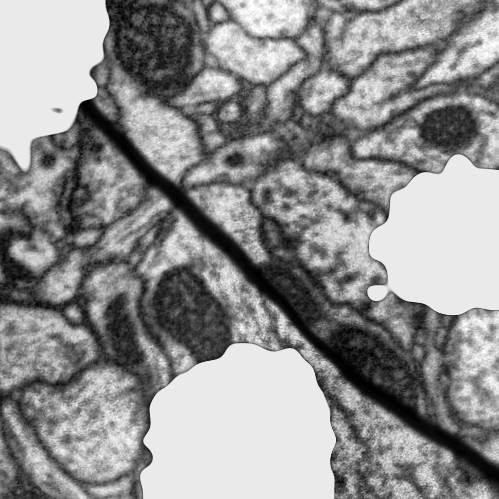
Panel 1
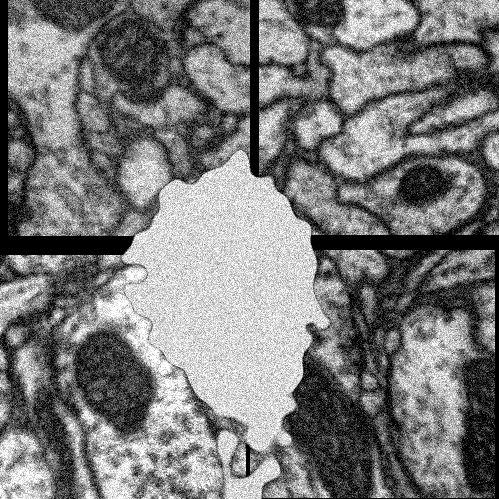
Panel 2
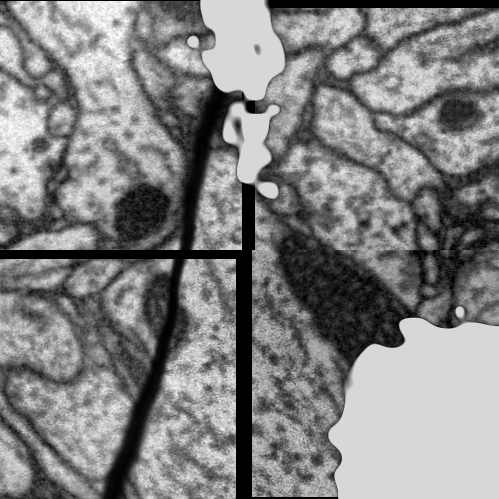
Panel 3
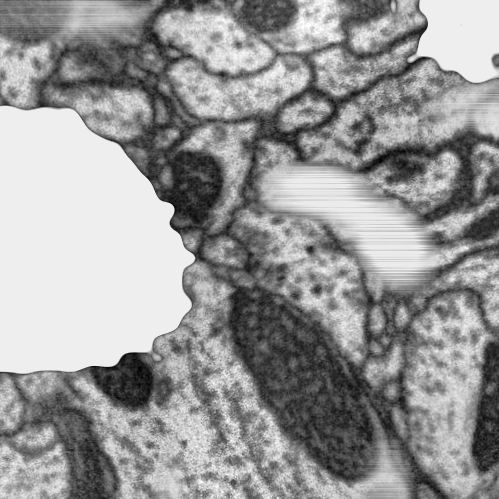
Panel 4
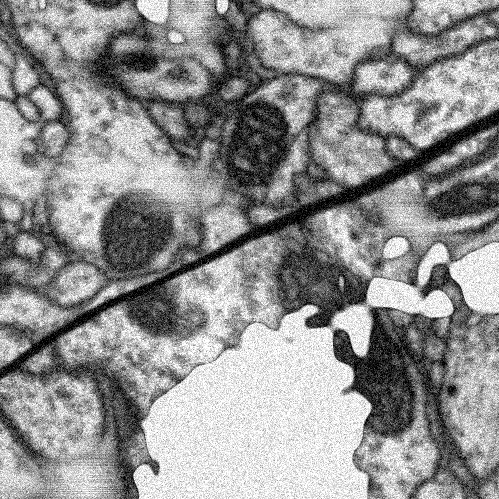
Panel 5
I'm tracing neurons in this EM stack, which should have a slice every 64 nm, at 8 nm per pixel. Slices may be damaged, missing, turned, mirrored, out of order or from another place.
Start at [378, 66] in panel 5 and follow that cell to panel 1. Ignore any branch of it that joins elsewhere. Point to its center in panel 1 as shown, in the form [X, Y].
[316, 94]

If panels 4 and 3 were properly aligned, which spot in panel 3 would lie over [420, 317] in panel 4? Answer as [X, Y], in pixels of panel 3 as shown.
[472, 263]

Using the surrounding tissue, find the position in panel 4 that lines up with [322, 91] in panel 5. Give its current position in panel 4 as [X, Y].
[252, 134]

